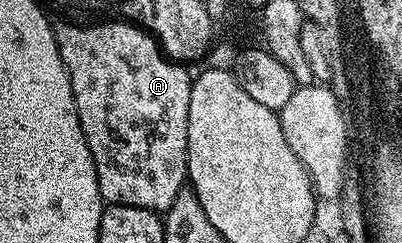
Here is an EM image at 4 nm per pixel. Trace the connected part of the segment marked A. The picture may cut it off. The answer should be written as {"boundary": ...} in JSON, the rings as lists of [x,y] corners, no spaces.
{"boundary":[[[58,22],[54,24],[54,37],[72,82],[88,150],[92,150],[96,162],[103,201],[107,205],[140,206],[159,214],[167,213],[188,180],[186,151],[191,73],[186,73],[181,63],[167,58],[149,32],[129,22],[94,22],[89,26]]]}

